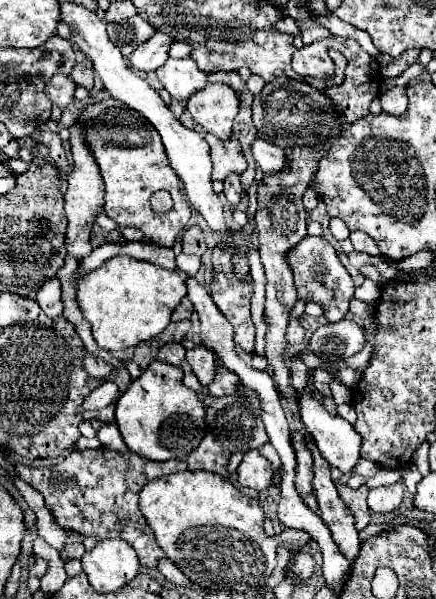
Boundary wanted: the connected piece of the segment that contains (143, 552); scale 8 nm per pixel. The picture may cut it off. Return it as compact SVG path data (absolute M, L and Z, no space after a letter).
M98 448L84 452L74 450L52 468L28 468L16 464L16 472L44 496L46 506L64 530L76 530L96 538L122 538L136 550L140 564L146 568L154 568L158 558L166 558L138 508L138 494L146 482L166 474L162 462L144 460L132 452L120 454L108 448Z

